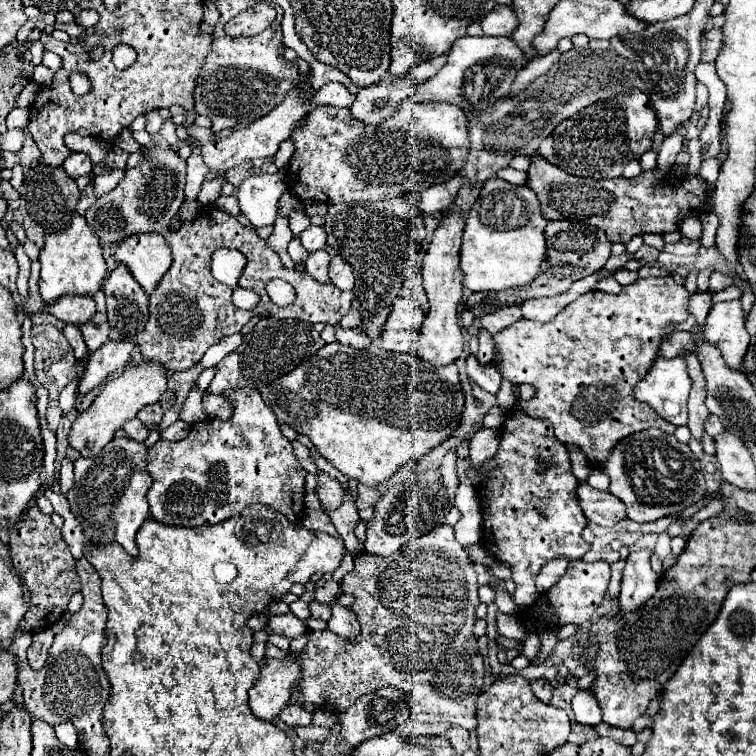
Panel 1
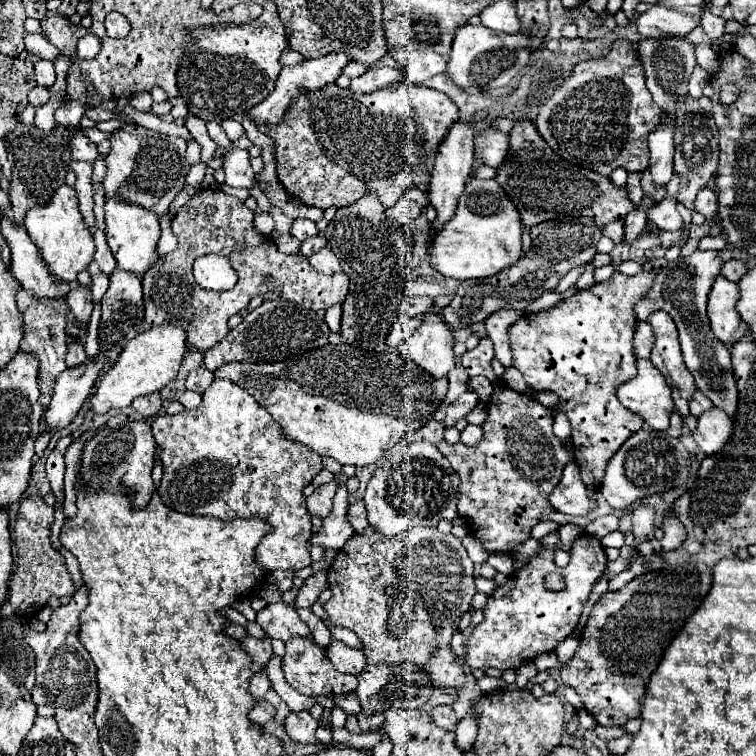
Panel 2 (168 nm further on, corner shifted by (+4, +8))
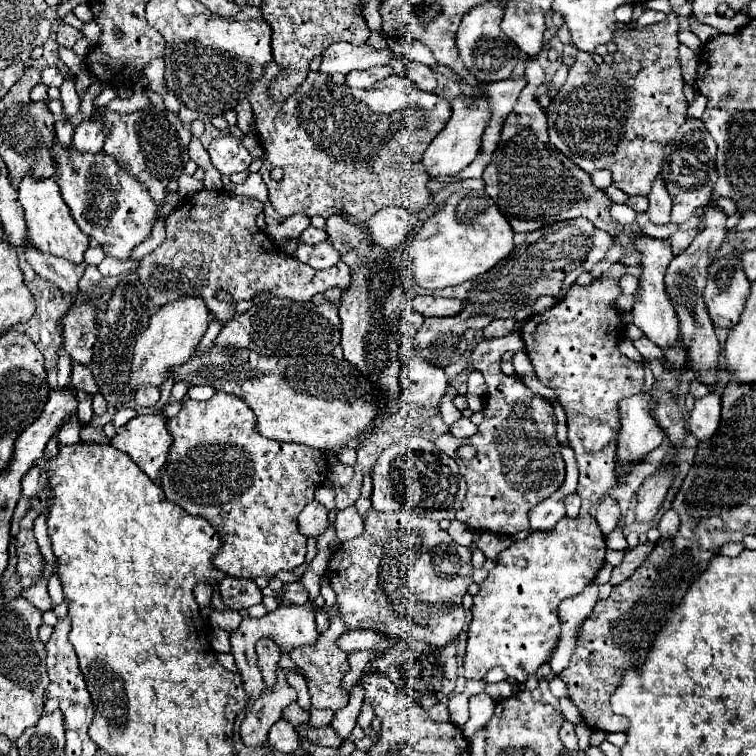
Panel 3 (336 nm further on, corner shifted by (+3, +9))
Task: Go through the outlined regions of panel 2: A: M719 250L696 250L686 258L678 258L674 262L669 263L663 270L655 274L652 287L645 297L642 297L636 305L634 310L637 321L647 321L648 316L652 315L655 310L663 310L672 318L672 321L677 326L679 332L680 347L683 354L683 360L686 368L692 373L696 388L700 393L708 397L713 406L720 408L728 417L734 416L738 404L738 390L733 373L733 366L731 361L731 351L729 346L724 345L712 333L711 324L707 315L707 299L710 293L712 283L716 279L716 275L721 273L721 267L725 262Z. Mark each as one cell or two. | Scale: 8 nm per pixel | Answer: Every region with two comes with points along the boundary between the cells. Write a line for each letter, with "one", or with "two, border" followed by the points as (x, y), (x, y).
A: one

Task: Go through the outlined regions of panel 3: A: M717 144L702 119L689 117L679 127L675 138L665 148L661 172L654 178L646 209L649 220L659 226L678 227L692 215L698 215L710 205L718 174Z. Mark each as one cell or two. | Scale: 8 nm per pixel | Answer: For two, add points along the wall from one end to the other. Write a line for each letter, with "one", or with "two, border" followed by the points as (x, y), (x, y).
A: two, border (661, 174), (671, 199), (670, 224)

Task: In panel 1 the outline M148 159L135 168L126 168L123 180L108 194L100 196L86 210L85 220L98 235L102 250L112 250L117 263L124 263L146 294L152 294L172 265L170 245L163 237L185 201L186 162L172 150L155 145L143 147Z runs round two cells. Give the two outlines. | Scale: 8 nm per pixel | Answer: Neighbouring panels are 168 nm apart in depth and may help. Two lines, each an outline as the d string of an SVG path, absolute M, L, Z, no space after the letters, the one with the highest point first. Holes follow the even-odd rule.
M155 145L143 147L148 159L135 168L126 168L123 180L108 194L100 196L86 210L85 220L98 235L102 250L115 251L120 242L137 234L163 233L185 201L186 162L172 150Z
M163 233L126 237L113 251L117 263L124 263L146 294L152 294L172 265L170 245Z

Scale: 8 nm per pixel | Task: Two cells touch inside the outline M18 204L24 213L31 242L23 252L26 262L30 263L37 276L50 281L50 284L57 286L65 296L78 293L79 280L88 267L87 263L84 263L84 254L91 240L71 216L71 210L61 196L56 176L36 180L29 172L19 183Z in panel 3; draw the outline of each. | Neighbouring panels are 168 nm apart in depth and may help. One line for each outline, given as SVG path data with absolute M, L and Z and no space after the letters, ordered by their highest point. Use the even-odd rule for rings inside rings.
M32 173L25 175L18 186L18 204L21 205L26 225L29 228L29 241L42 253L79 264L84 262L85 251L90 246L90 237L85 235L71 216L69 206L65 204L56 176L36 180Z
M32 243L23 252L24 259L30 263L37 276L59 288L65 296L78 293L78 284L87 263L71 263L71 261L42 253Z

